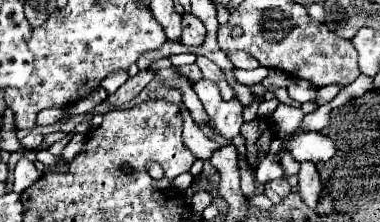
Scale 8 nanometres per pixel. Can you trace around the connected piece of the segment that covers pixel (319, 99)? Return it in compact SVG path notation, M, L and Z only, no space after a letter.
M328 85L328 87L322 87L322 89L318 89L318 95L316 95L314 103L320 107L320 105L328 103L330 99L334 99L338 91L340 91L340 87L338 87L338 85Z

